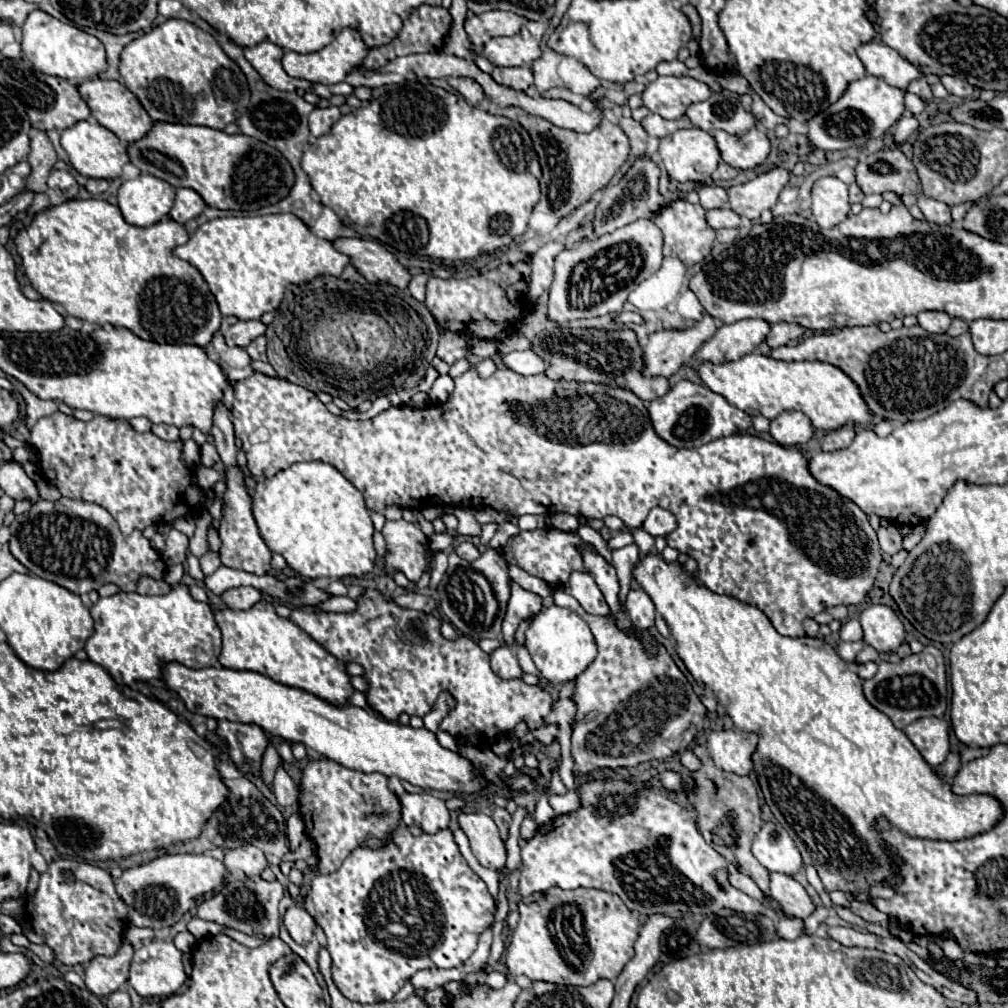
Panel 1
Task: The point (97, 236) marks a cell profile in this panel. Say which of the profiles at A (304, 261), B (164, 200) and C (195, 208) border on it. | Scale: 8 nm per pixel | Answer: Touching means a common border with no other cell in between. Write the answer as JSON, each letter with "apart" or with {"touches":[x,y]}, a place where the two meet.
{"A":{"touches":[200,274]},"B":{"touches":[135,224]},"C":{"touches":[175,220]}}

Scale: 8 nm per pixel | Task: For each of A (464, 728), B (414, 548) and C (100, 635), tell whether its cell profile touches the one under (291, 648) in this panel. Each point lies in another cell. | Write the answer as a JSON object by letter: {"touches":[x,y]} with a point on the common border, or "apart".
{"A":{"touches":[316,640]},"B":"apart","C":{"touches":[220,634]}}

